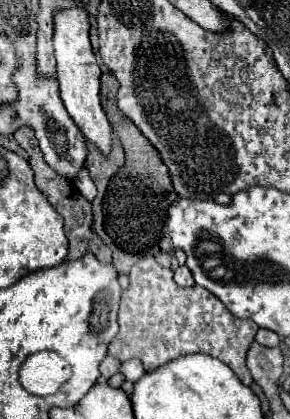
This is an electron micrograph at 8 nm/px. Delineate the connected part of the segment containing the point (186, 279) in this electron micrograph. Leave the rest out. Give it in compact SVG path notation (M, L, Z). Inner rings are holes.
M178 266L174 272L174 280L180 286L192 286L194 284L194 278L192 278L192 272L188 270L188 266Z

